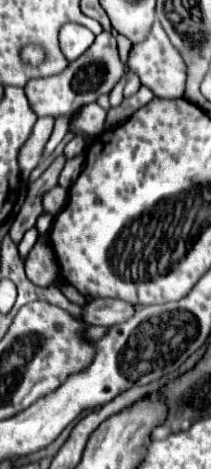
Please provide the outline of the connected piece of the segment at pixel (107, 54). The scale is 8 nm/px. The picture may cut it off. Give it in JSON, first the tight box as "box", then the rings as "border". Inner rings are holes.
{"box":[24,32,128,120],"border":[[[102,32],[96,36],[94,44],[76,60],[70,62],[70,66],[58,74],[58,76],[50,76],[50,78],[38,78],[38,80],[30,80],[24,88],[28,102],[32,106],[32,110],[38,116],[66,116],[68,120],[72,120],[86,104],[96,102],[98,96],[108,94],[110,92],[110,106],[116,108],[118,104],[122,104],[122,90],[124,84],[128,82],[128,78],[120,80],[124,76],[124,64],[118,56],[118,48],[116,48],[116,38],[110,32]],[[120,80],[120,84],[116,84]]]}

